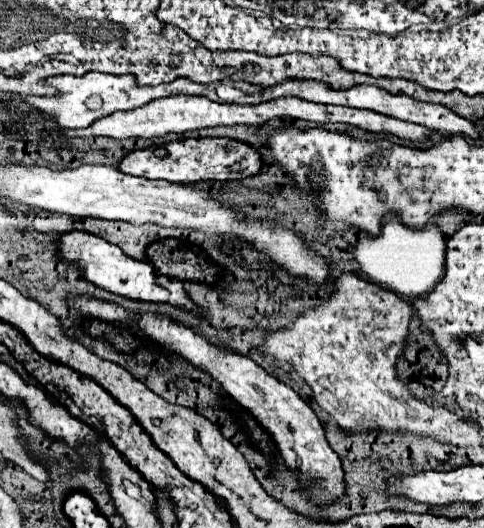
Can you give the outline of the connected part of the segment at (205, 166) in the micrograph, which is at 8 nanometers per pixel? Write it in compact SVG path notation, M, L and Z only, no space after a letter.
M184 139L170 141L160 147L146 147L130 151L118 163L118 169L128 175L138 175L146 179L166 179L172 183L196 183L196 181L230 181L248 177L260 169L260 155L246 143L234 139Z

